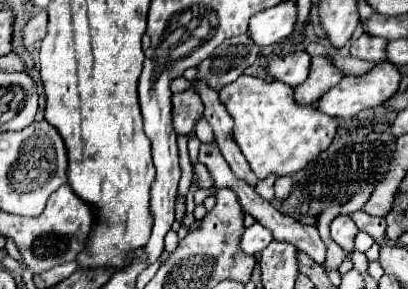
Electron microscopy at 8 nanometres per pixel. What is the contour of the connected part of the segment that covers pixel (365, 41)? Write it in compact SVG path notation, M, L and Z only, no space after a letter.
M363 34L357 42L351 44L351 56L367 60L367 62L387 60L387 42L385 38Z

